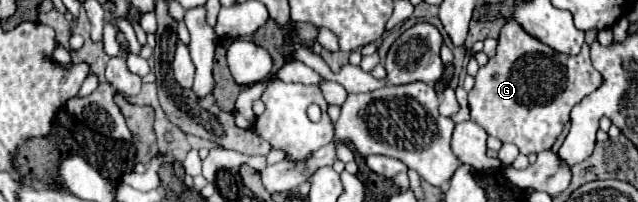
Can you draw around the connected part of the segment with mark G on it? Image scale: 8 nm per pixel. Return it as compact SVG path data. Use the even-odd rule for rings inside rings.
M507 17L499 33L495 57L479 67L475 87L469 91L471 121L481 125L491 137L517 145L523 155L541 153L551 149L561 135L573 105L601 83L601 73L589 61L587 45L575 57L557 53L531 37L513 17Z

